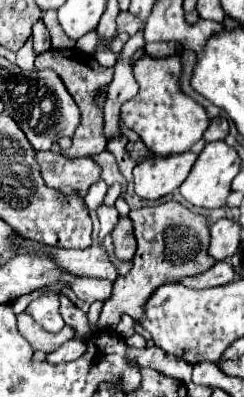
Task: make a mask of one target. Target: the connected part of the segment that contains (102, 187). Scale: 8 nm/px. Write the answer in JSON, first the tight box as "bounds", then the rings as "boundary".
{"bounds":[85,180,107,210],"boundary":[[[101,180],[97,186],[91,186],[89,194],[85,196],[85,206],[89,210],[97,210],[99,204],[103,204],[103,198],[105,198],[105,192],[107,192],[107,184]]]}

